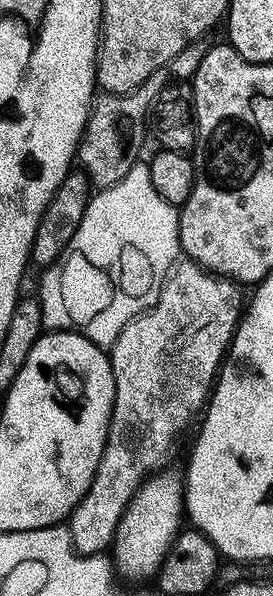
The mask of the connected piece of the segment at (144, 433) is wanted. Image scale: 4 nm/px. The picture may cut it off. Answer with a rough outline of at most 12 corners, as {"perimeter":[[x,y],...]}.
{"perimeter":[[192,260],[111,347],[115,400],[67,519],[104,555],[208,403],[243,317]]}

